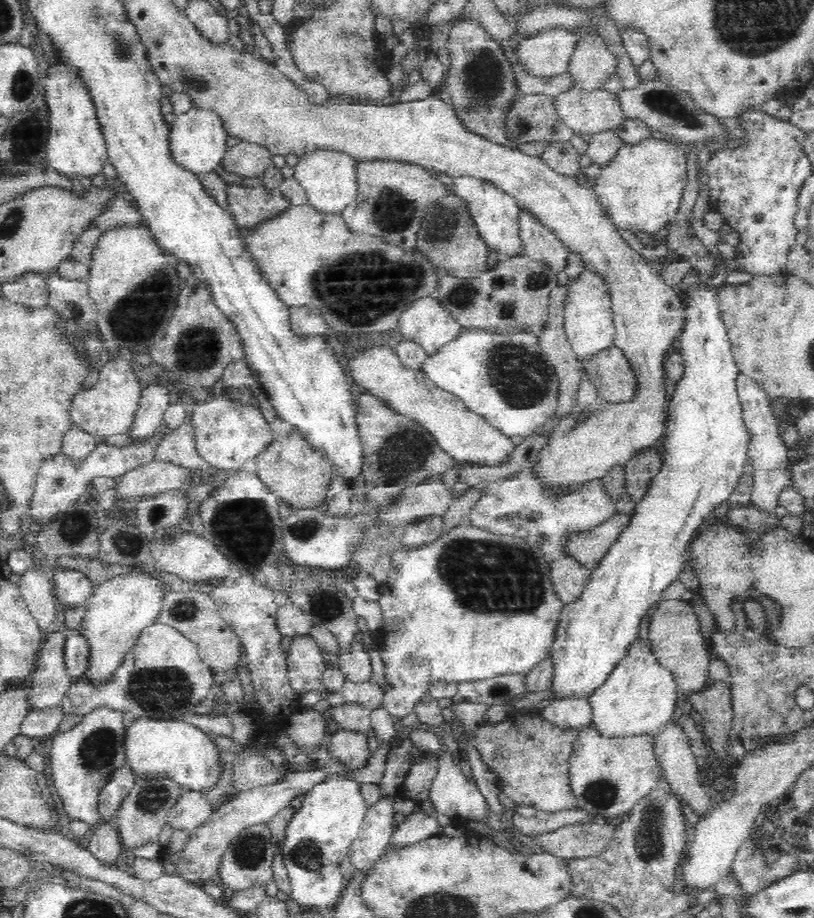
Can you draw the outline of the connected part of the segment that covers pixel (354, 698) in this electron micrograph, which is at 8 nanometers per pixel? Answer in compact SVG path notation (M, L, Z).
M345 680L338 690L328 691L326 699L332 708L353 703L374 711L383 704L383 690L373 680L359 683Z

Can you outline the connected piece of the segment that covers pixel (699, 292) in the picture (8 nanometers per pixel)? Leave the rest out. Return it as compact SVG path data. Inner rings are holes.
M700 281L696 286L690 288L688 293L689 301L687 303L685 313L685 328L680 334L680 353L682 355L685 372L684 378L679 380L675 386L673 393L673 399L667 403L667 420L666 420L666 433L663 435L663 446L661 452L664 454L664 460L662 460L660 472L649 478L648 488L644 492L640 502L636 503L636 508L629 514L628 524L617 534L616 540L605 550L604 556L600 558L600 562L597 563L596 568L591 571L588 582L582 591L582 594L577 598L576 602L566 603L562 614L560 616L558 628L556 631L556 638L554 639L553 645L549 654L554 657L554 680L552 682L552 690L554 690L554 698L556 697L586 697L592 692L600 683L611 673L612 667L616 666L616 663L624 658L624 655L628 652L628 647L637 640L638 629L642 624L642 618L647 614L648 610L659 603L664 598L664 590L670 586L674 581L677 580L681 571L685 567L686 553L685 550L693 535L703 525L703 523L712 514L712 510L724 501L727 501L730 495L735 490L738 483L738 478L744 473L744 466L746 464L747 453L749 450L749 443L751 435L749 434L748 428L745 426L743 420L742 403L739 399L737 389L737 378L739 372L737 371L736 365L734 364L728 339L725 333L725 328L720 317L715 303L715 291L706 287L706 282Z

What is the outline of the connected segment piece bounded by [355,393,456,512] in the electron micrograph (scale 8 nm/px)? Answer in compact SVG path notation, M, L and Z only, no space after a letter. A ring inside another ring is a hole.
M362 393L357 400L356 417L360 445L360 476L368 504L377 512L396 507L405 489L422 482L424 477L445 473L456 465L455 459L442 450L432 434L412 419L392 412L370 394Z

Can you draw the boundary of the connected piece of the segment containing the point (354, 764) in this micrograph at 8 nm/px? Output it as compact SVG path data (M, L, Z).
M337 730L331 735L330 753L342 760L348 768L360 770L368 766L372 749L368 745L367 735L346 730Z

